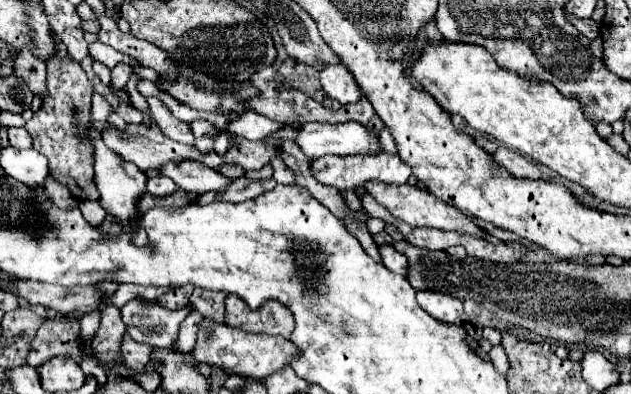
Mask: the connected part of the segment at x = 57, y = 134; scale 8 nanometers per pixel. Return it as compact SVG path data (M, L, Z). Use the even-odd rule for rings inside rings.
M52 33L52 39L54 39L56 53L46 61L46 67L48 67L48 95L44 97L44 103L42 103L40 111L36 113L36 117L32 117L32 121L26 123L26 129L32 135L34 149L48 157L50 175L58 183L68 187L68 191L78 201L86 201L86 199L94 201L94 199L98 199L98 191L96 191L96 185L94 185L94 179L92 179L94 157L92 157L90 145L82 143L80 137L78 137L78 133L82 133L84 127L90 121L90 97L94 93L94 87L92 87L90 79L86 77L84 69L80 67L80 63L70 57L62 39L56 33ZM74 109L80 115L80 125L76 125L76 121L72 119Z

